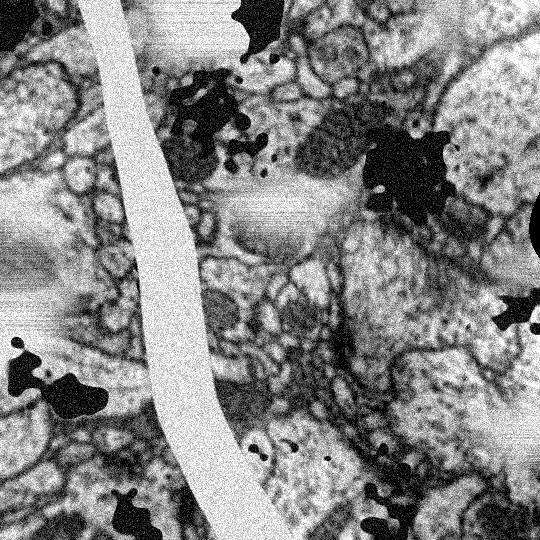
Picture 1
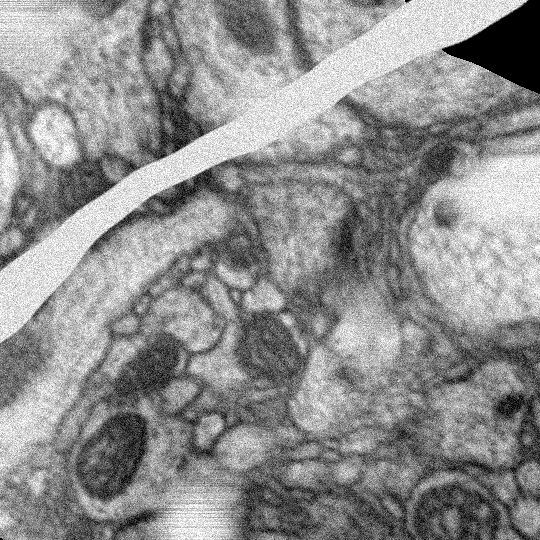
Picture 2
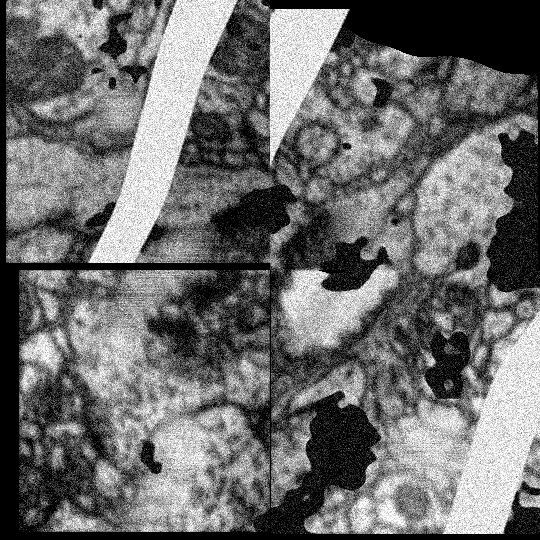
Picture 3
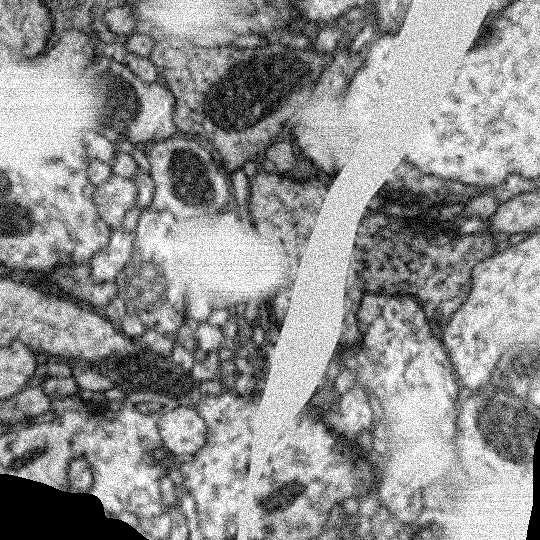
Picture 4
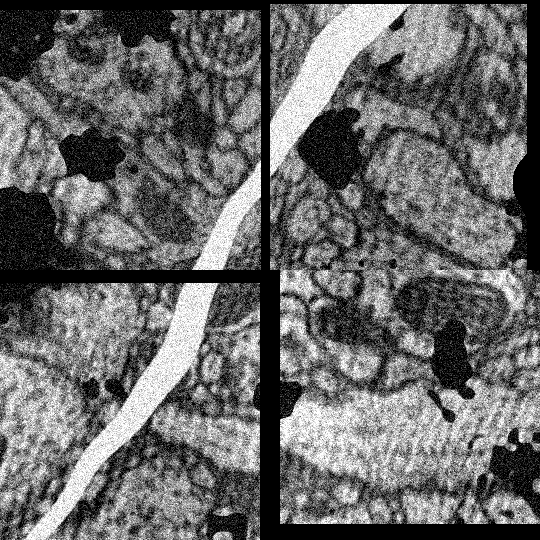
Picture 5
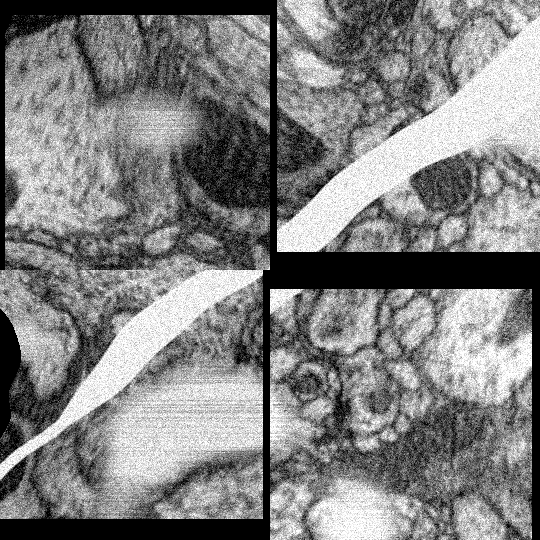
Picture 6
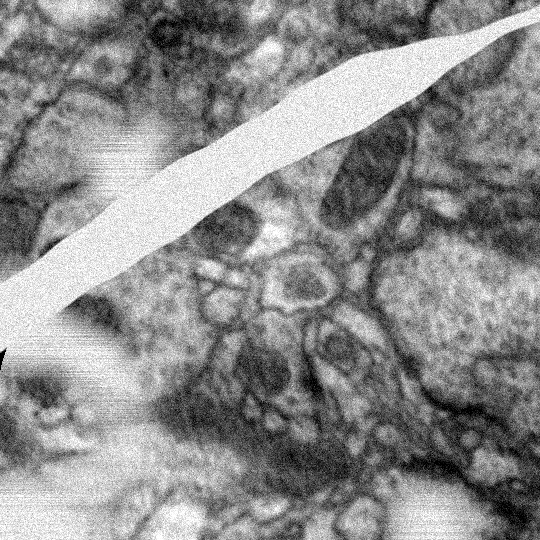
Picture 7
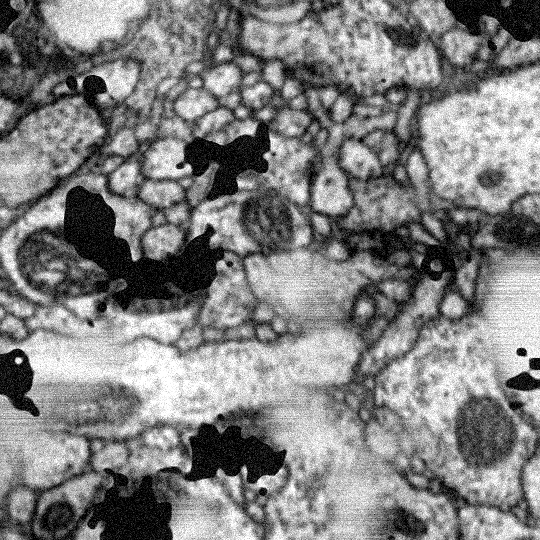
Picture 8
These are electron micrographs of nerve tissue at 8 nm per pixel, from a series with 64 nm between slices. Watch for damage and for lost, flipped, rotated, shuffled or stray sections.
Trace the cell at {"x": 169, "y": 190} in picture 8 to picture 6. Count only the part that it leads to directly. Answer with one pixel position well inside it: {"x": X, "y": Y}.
{"x": 453, "y": 230}

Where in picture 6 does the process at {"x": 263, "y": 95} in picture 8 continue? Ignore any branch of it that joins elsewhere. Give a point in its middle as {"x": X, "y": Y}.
{"x": 265, "y": 99}

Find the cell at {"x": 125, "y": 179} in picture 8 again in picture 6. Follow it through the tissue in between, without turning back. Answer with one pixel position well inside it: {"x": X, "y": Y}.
{"x": 489, "y": 181}

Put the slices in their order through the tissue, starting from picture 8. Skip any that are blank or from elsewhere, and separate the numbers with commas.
8, 2, 5, 3, 1, 4, 7, 6

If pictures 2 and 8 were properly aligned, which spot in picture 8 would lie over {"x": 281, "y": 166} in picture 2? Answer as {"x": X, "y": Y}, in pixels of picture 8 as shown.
{"x": 404, "y": 341}

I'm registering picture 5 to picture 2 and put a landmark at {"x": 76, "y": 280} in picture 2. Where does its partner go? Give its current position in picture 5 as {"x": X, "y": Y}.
{"x": 321, "y": 459}

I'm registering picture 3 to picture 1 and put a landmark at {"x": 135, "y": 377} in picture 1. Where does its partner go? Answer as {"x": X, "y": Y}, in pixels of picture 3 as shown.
{"x": 198, "y": 179}

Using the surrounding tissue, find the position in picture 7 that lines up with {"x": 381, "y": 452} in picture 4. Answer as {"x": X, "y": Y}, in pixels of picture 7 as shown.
{"x": 525, "y": 492}

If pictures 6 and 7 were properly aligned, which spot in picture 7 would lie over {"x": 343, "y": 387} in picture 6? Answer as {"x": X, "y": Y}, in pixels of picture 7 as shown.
{"x": 301, "y": 350}

